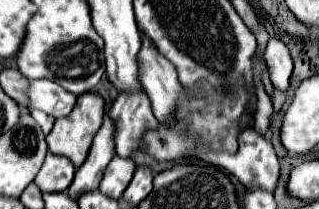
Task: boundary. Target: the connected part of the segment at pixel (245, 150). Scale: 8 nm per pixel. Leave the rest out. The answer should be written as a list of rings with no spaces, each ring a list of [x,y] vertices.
[[[245,128],[239,134],[239,150],[237,154],[227,152],[195,152],[197,158],[225,168],[235,174],[243,186],[257,188],[263,186],[265,190],[273,192],[279,178],[279,160],[269,140],[257,134],[253,128]]]

